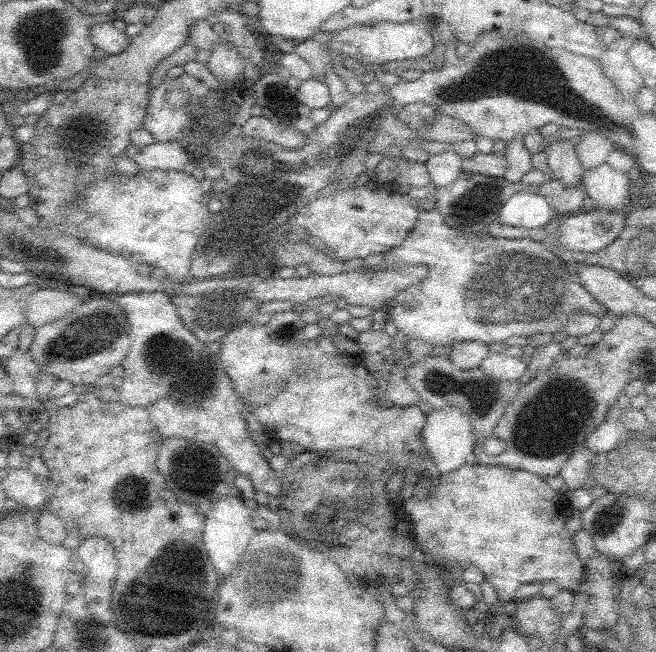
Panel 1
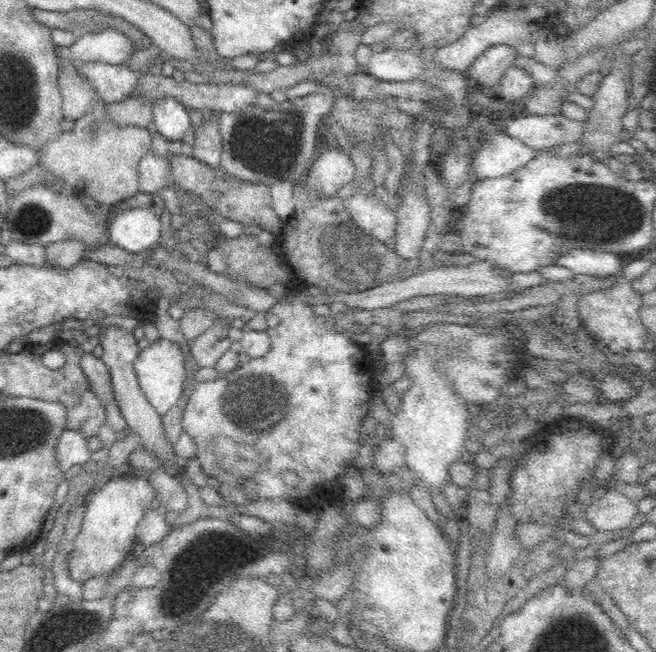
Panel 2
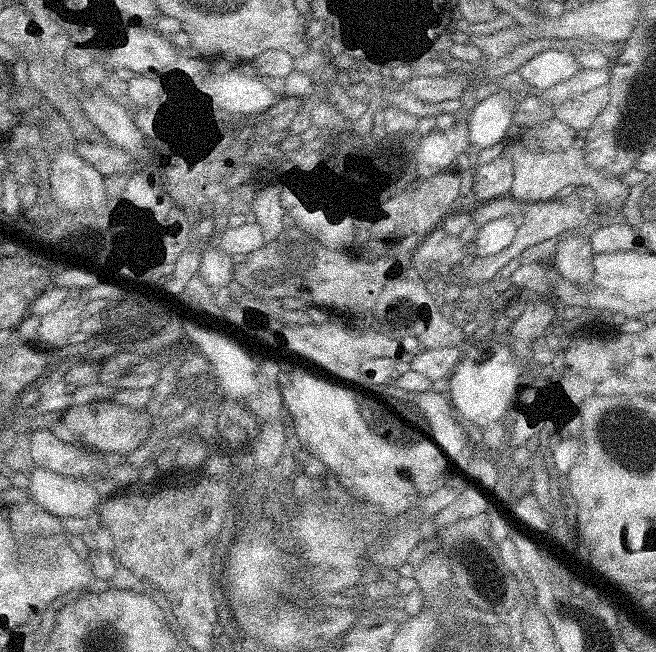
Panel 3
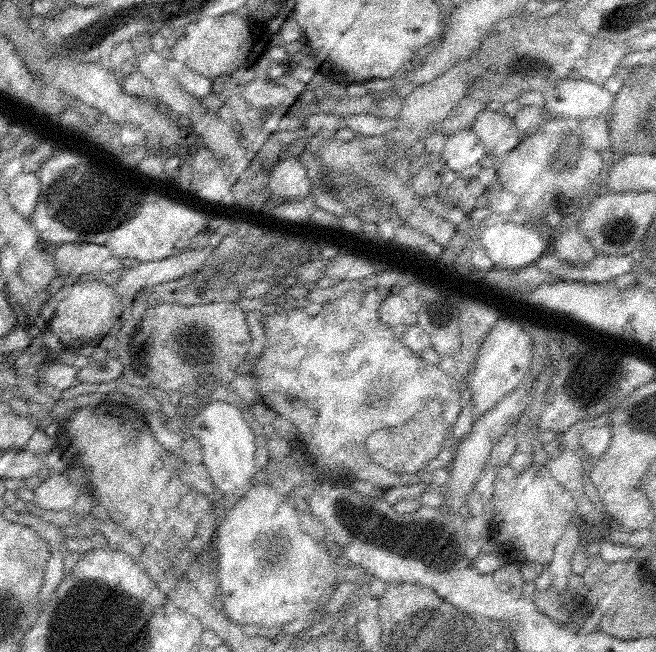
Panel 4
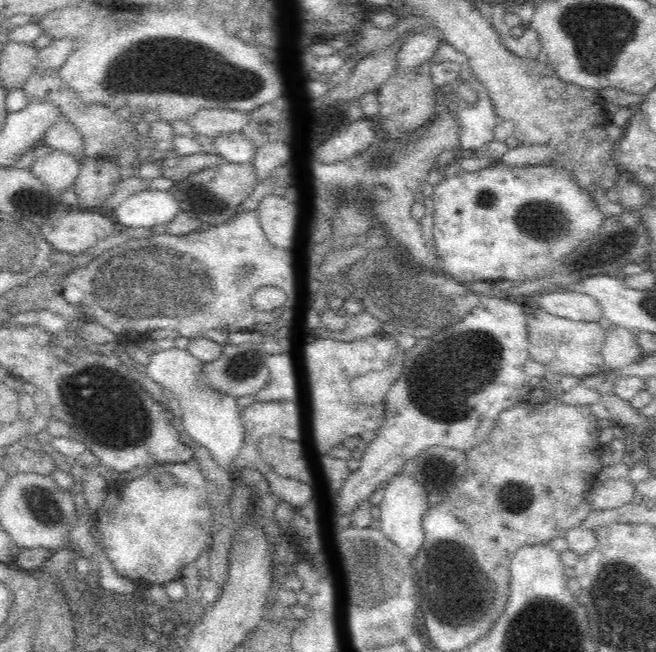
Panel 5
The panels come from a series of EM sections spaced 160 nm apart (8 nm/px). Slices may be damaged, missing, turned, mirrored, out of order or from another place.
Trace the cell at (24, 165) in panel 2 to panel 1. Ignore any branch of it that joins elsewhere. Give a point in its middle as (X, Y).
(610, 190)

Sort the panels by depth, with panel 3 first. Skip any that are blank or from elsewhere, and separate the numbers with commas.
3, 2, 4, 5, 1

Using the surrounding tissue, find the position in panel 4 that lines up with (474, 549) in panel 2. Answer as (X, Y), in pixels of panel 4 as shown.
(200, 521)

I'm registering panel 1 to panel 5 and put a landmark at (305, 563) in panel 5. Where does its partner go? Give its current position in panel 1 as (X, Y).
(377, 566)

